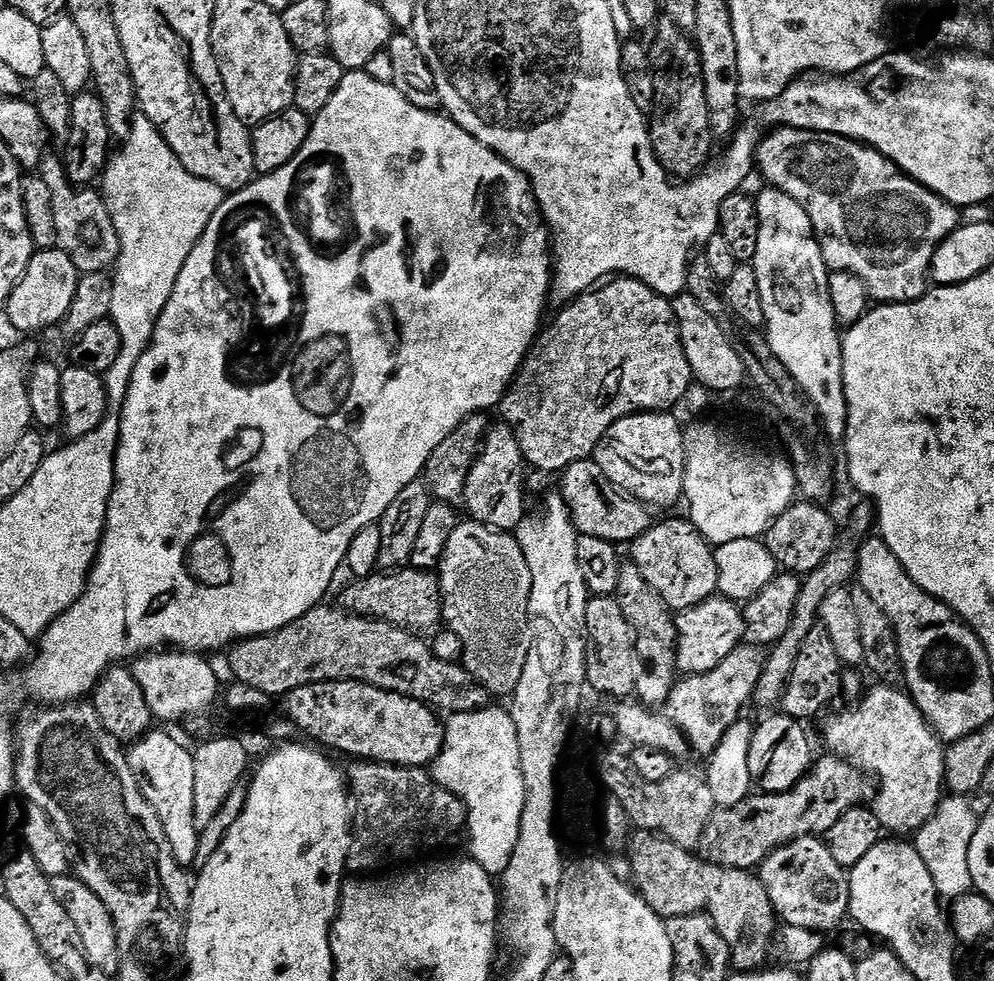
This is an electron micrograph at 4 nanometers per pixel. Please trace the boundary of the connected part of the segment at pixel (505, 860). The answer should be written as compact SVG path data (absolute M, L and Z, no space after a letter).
M495 706L479 708L477 712L458 712L447 717L444 726L444 749L440 757L430 766L432 779L446 790L464 801L468 810L466 836L472 847L471 859L482 866L494 878L503 877L506 866L510 866L510 858L514 848L518 846L522 830L523 810L526 806L526 782L524 781L522 758L518 730L511 711Z

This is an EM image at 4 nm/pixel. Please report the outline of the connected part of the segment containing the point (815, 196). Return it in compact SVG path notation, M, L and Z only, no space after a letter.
M783 126L769 132L772 133L769 136L767 133L760 141L754 161L755 167L758 169L758 172L764 175L765 181L763 183L765 185L790 194L790 198L794 198L794 202L798 202L804 207L812 223L812 228L816 232L816 240L820 243L822 258L827 262L832 272L849 272L854 274L864 283L864 289L868 291L869 297L880 304L913 304L925 292L929 291L932 259L934 258L935 250L948 235L962 224L961 213L955 204L946 202L926 186L922 186L916 180L911 180L894 162L890 162L885 156L878 154L878 150L859 144L857 140L826 134L825 132L807 132L806 130Z

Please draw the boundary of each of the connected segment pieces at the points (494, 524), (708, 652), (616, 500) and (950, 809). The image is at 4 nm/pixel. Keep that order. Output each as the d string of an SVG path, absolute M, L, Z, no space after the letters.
M503 422L493 423L485 436L479 456L476 457L474 466L468 471L466 486L464 487L463 507L468 507L468 512L477 524L484 524L488 528L497 528L500 532L511 533L522 523L526 515L524 509L524 471L526 465L524 455L516 441L514 430Z
M714 595L706 602L676 616L676 667L684 676L706 674L744 640L741 605L726 596Z
M595 459L574 462L564 469L559 480L558 495L566 502L572 515L572 524L582 536L602 538L617 546L628 546L646 534L646 530L654 523L648 505L614 487L610 478L606 478L604 471L596 465Z
M945 795L930 822L926 822L926 826L922 826L914 836L918 854L922 854L922 862L926 862L926 867L930 869L936 893L941 898L965 896L973 891L970 878L970 842L974 842L978 812L972 809L972 802L967 796Z

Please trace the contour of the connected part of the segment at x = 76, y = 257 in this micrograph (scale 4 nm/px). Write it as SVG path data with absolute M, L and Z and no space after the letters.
M46 158L40 164L38 175L46 186L50 186L50 198L54 202L54 228L56 245L69 255L81 275L94 272L108 272L115 269L120 256L118 230L110 218L103 195L95 187L77 186L68 180L63 159Z

